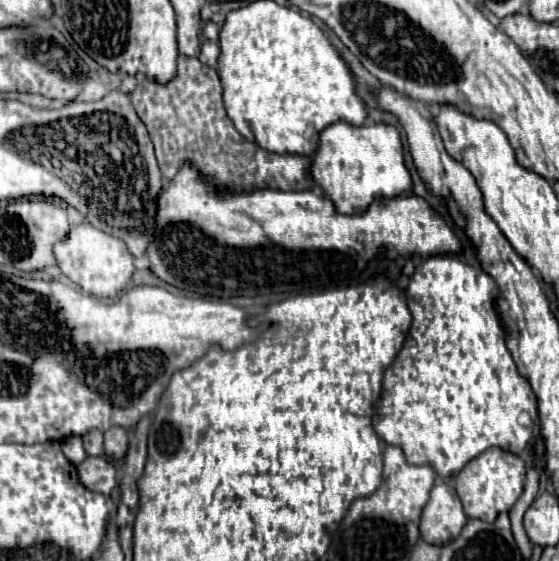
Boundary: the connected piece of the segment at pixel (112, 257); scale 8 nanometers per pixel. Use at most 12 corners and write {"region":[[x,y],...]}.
{"region":[[74,227],[54,247],[58,267],[84,291],[116,297],[132,281],[124,241]]}

